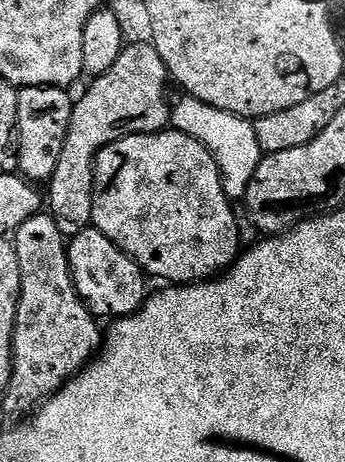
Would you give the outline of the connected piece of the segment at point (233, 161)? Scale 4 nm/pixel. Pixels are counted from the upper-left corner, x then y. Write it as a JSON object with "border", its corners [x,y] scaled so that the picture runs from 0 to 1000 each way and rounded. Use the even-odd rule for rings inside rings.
{"border":[[[536,203],[528,216],[499,227],[496,268],[504,279],[577,307],[606,327],[612,342],[635,359],[635,377],[646,394],[646,411],[667,437],[707,435],[716,403],[728,403],[728,385],[739,385],[739,368],[751,368],[762,335],[751,307],[739,307],[739,273],[733,260],[707,251],[684,251],[658,238],[635,238],[577,212]]]}

